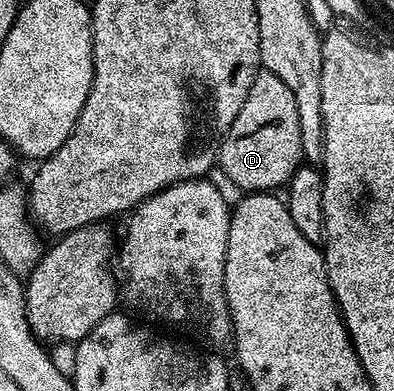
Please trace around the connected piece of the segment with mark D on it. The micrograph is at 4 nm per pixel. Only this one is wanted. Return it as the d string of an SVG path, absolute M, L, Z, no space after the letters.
M261 70L253 78L253 86L249 86L249 94L245 94L245 102L241 102L241 110L237 110L237 118L233 118L233 126L229 126L223 141L219 143L218 171L224 172L244 193L250 194L282 189L304 160L301 123L293 91L289 90L285 82L275 74Z

